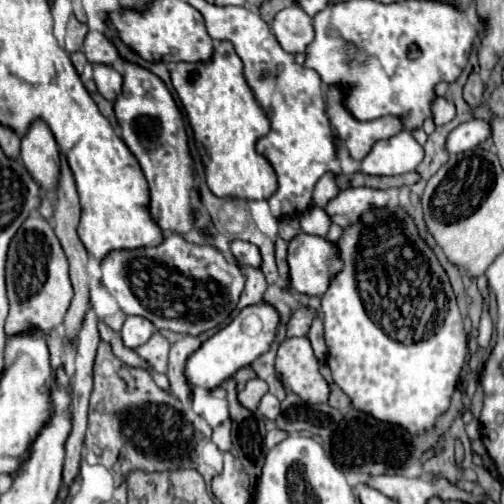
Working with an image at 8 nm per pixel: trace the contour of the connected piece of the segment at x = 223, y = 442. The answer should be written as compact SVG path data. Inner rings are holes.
M226 419L224 423L220 423L218 427L212 429L212 441L222 451L230 451L230 419Z

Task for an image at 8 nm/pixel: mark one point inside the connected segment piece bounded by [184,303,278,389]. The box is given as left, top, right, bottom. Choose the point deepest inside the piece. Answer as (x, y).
(251, 333)

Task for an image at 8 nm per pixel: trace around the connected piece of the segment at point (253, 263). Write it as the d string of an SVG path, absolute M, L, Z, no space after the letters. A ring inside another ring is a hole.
M232 241L230 243L230 251L232 251L232 255L236 257L236 261L240 265L250 265L250 267L258 267L260 265L260 251L252 243Z

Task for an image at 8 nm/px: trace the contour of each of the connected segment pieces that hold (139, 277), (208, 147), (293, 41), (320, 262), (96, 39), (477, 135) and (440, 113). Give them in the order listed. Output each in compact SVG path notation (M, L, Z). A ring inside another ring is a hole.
M176 233L166 235L164 241L154 247L110 251L100 261L100 269L102 269L102 279L100 279L102 285L114 295L114 299L118 301L120 309L126 315L140 315L152 321L158 329L170 329L188 335L198 335L226 321L228 315L238 305L240 293L246 283L242 267L238 263L226 261L226 257L216 247L188 243L184 237Z
M216 41L208 61L180 61L170 75L194 129L194 137L208 155L204 167L210 191L216 197L268 199L276 191L276 171L268 165L268 159L256 151L256 141L268 133L268 117L244 81L244 63L236 57L232 43Z
M298 5L282 9L274 17L272 29L274 29L274 35L276 35L278 43L282 45L282 49L292 55L304 53L308 43L314 39L312 19Z
M298 233L288 243L288 291L290 293L302 293L302 295L324 295L328 289L328 281L332 279L332 273L340 271L340 259L336 257L334 243L318 237L318 235L306 235Z
M90 31L86 35L82 51L92 65L112 65L118 59L116 47L108 41L104 33L98 33L98 31Z
M470 119L462 125L458 125L446 139L446 151L450 155L468 151L476 145L480 145L482 141L486 141L490 137L490 125L486 121L480 119Z
M436 99L436 105L434 105L434 121L436 121L436 125L444 125L444 123L452 121L454 117L456 117L454 103L448 103L444 99Z

